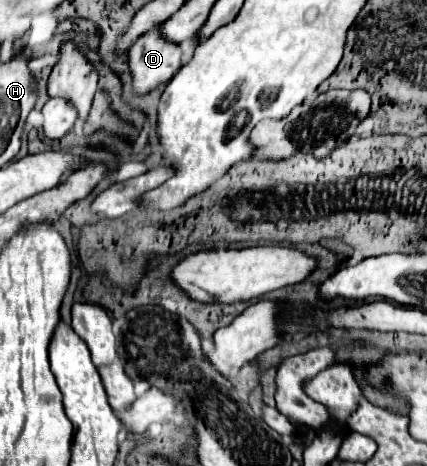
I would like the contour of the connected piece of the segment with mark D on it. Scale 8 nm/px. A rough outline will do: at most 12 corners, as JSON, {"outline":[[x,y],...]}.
{"outline":[[148,29],[128,51],[144,95],[182,67],[182,47]]}

